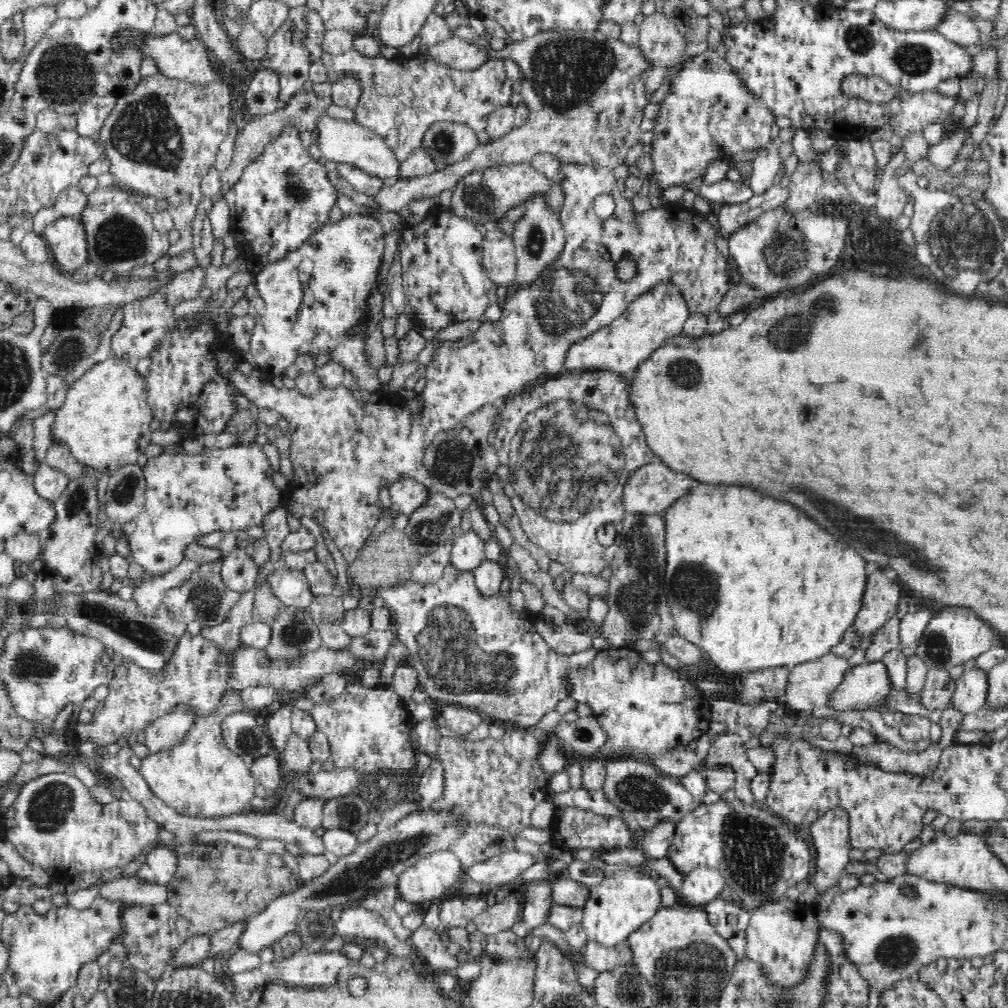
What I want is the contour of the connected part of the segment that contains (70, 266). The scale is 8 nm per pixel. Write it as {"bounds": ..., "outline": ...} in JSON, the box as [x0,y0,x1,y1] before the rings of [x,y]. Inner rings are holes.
{"bounds":[43,217,89,274],"outline":[[[58,217],[43,232],[60,271],[72,274],[89,261],[87,232],[80,218]]]}

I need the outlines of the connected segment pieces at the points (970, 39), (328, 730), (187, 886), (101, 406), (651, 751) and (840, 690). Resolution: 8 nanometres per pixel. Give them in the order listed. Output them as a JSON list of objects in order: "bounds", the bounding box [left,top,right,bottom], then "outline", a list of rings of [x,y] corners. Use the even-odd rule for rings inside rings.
[{"bounds":[937,10,982,46],"outline":[[[956,10],[948,12],[947,19],[940,24],[937,30],[950,41],[962,46],[977,45],[982,41],[978,26],[970,20],[968,15],[956,12]]]},{"bounds":[310,682,416,784],"outline":[[[356,682],[331,701],[315,704],[310,713],[317,730],[325,732],[330,741],[328,767],[354,768],[364,776],[362,784],[365,784],[366,774],[378,773],[386,768],[411,770],[416,765],[416,750],[411,742],[414,720],[404,701],[391,688],[370,690]]]},{"bounds":[166,841,303,940],"outline":[[[221,841],[207,844],[181,843],[171,846],[176,853],[176,872],[166,885],[167,903],[177,910],[177,933],[183,940],[193,936],[210,936],[234,923],[246,922],[248,918],[260,914],[275,898],[292,894],[303,883],[300,875],[295,876],[292,870],[284,865],[280,854],[268,854],[257,847],[246,849]]]},{"bounds":[51,356,154,475],"outline":[[[116,356],[96,363],[79,379],[69,384],[63,405],[58,408],[55,426],[51,439],[53,448],[70,450],[78,462],[98,468],[101,474],[112,475],[124,465],[136,465],[140,454],[146,452],[152,440],[150,424],[154,420],[154,408],[151,408],[150,392],[147,380],[136,372],[134,363]]]},{"bounds":[569,647,712,761],"outline":[[[620,647],[619,649],[610,648],[605,651],[600,651],[597,653],[596,658],[586,668],[571,669],[569,671],[569,681],[573,686],[571,696],[577,702],[585,702],[591,706],[593,715],[604,729],[604,732],[606,732],[606,743],[600,748],[600,751],[596,754],[596,758],[601,758],[599,756],[604,756],[604,758],[614,758],[614,756],[620,754],[620,756],[623,756],[624,758],[653,761],[653,758],[659,754],[669,753],[678,747],[686,748],[692,740],[697,740],[702,734],[706,733],[708,726],[710,726],[710,722],[712,721],[711,703],[704,699],[702,692],[694,682],[684,678],[678,668],[671,664],[664,663],[663,661],[660,661],[657,664],[648,664],[648,662],[645,662],[640,653],[636,650]]]},{"bounds":[828,661,890,710],"outline":[[[882,661],[850,666],[842,682],[832,690],[828,706],[834,710],[879,709],[890,695],[888,673]]]}]

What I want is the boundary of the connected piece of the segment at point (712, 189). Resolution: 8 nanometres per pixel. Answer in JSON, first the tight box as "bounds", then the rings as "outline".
{"bounds":[696,178,752,208],"outline":[[[725,178],[714,184],[702,183],[696,193],[710,202],[715,208],[724,204],[738,204],[750,200],[752,193],[748,184],[730,181]]]}

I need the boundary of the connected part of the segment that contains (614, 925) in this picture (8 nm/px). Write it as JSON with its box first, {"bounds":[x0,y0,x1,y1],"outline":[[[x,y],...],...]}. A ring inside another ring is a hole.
{"bounds":[581,867,661,946],"outline":[[[619,867],[610,876],[605,876],[597,885],[589,887],[589,897],[582,908],[581,925],[590,941],[596,941],[606,946],[614,946],[627,940],[632,932],[638,930],[645,922],[648,922],[661,907],[661,887],[656,883],[655,876],[647,871],[633,870],[631,867]]]}

